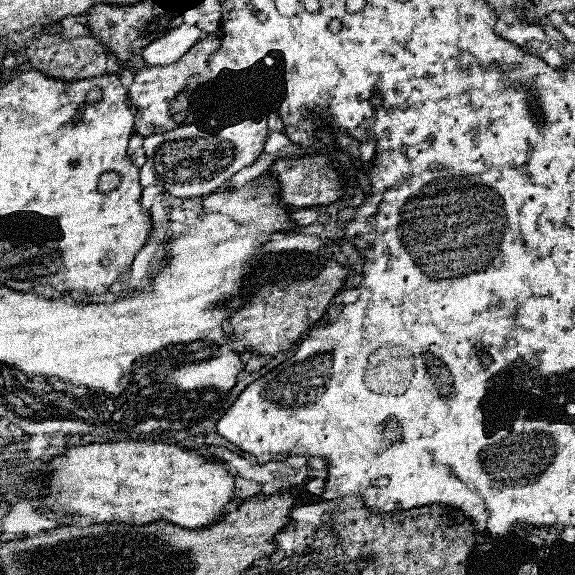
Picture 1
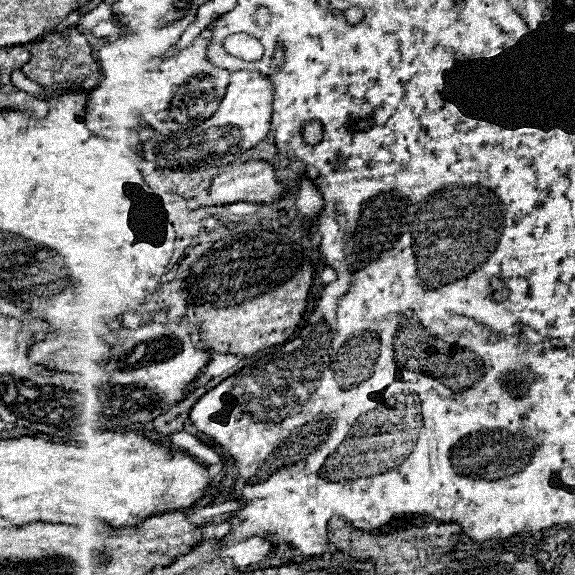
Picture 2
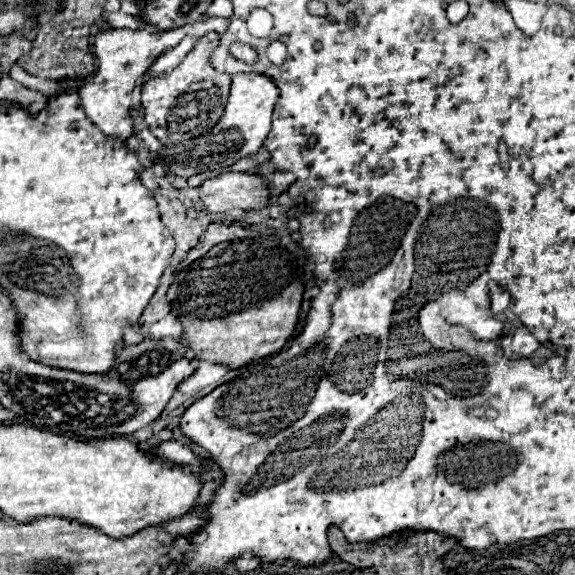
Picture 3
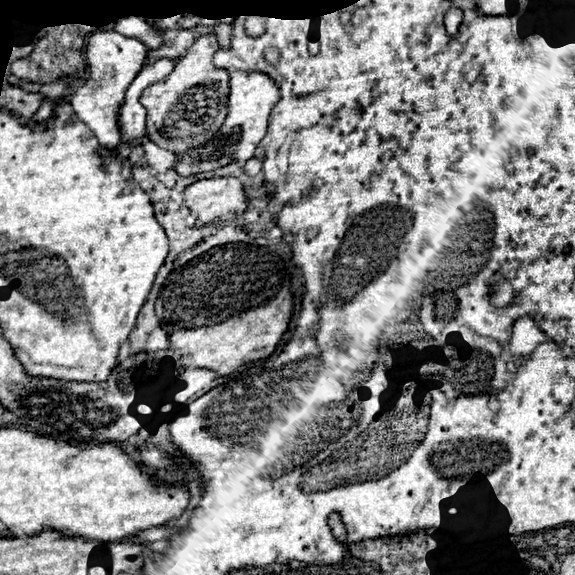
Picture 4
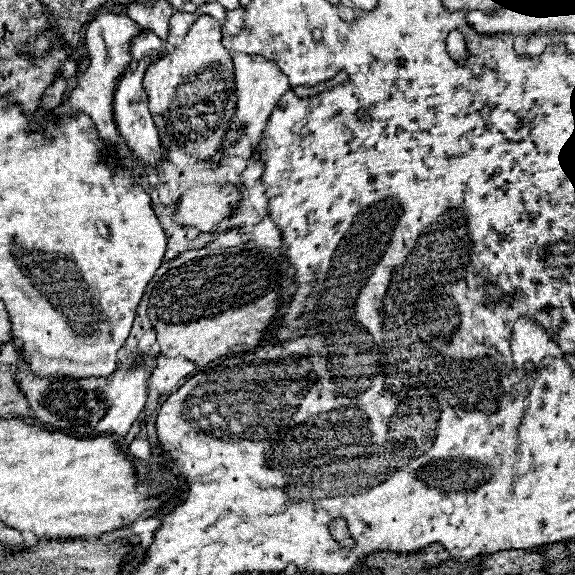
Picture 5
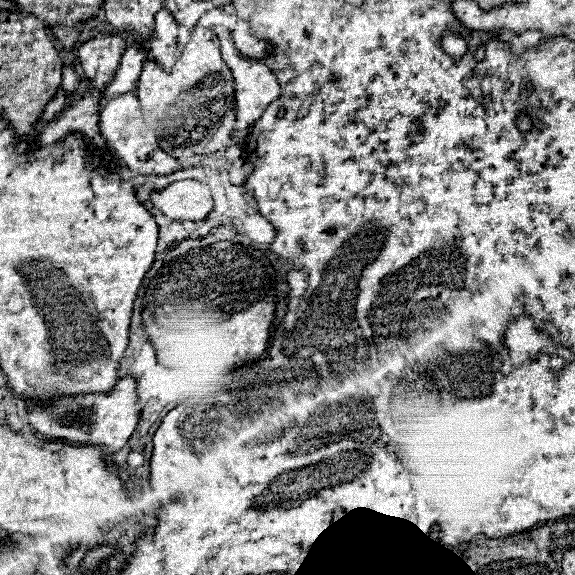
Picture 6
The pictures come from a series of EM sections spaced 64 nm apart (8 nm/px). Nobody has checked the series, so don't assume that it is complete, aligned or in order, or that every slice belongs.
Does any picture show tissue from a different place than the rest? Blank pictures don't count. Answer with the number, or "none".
none

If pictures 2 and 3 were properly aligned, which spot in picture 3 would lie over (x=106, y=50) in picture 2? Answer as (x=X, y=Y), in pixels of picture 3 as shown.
(x=107, y=42)

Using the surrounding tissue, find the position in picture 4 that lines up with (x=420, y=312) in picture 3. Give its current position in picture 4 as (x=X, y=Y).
(x=423, y=307)

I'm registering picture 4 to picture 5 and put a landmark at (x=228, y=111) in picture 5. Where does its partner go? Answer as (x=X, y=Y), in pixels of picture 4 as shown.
(x=225, y=118)

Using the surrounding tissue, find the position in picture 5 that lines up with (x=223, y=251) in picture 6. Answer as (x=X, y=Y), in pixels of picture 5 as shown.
(x=221, y=258)

